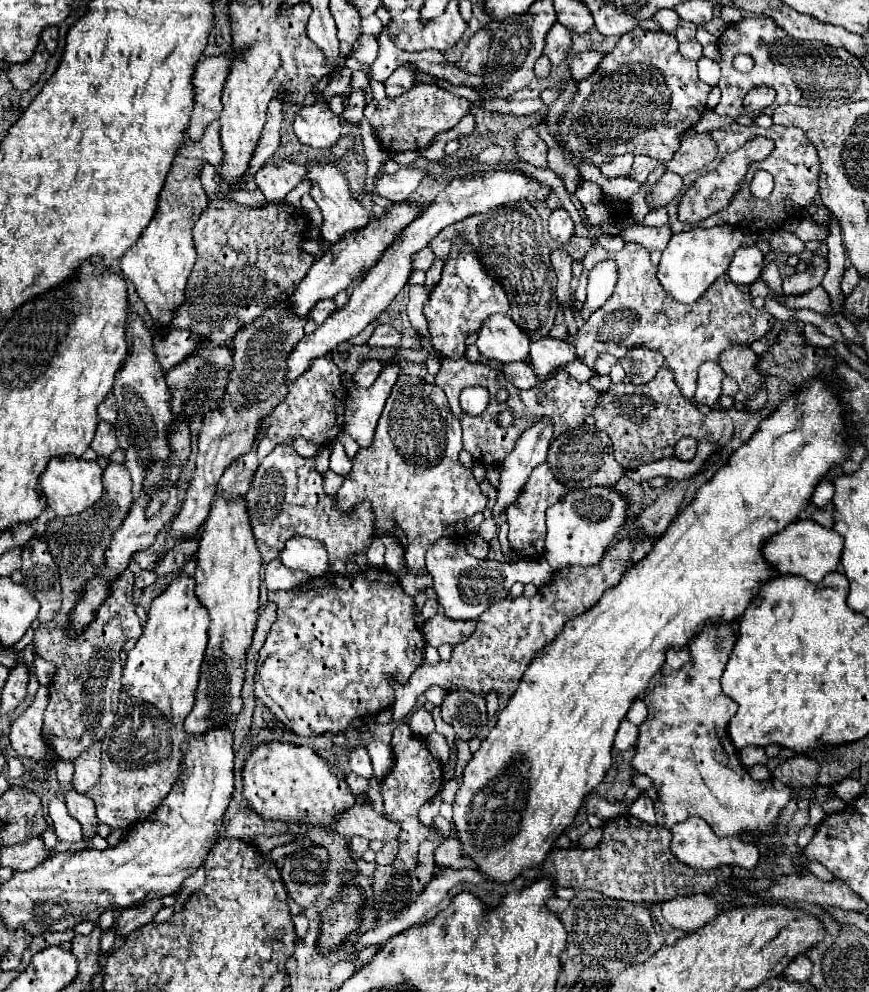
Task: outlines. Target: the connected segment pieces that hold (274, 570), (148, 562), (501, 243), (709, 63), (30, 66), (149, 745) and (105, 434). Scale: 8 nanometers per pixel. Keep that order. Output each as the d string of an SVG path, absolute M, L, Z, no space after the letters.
M272 560L266 566L266 586L268 590L288 590L288 588L296 588L304 582L308 582L310 576L306 572L300 570L290 570L286 568L280 560Z
M160 533L156 542L146 550L146 552L138 552L138 556L134 556L134 562L142 568L142 570L152 570L154 562L162 556L165 545L165 535Z
M514 204L510 208L494 208L486 214L450 224L428 242L434 256L444 260L450 254L450 238L454 234L466 236L466 240L476 248L486 272L502 282L512 304L508 314L522 328L522 332L526 332L532 340L548 336L558 312L558 300L554 294L556 274L552 270L550 248L542 234L542 220L536 208L532 204Z
M702 56L702 58L698 60L698 74L700 74L700 78L702 78L708 86L716 86L716 84L718 84L718 78L720 78L720 66L718 66L718 62Z
M38 44L32 60L28 60L26 64L20 64L20 66L12 64L8 76L10 76L10 82L14 84L14 88L16 90L30 90L38 82L38 78L42 76L48 58L50 58L50 54L48 54L46 46Z
M182 574L174 578L158 598L154 598L144 632L136 646L128 652L122 674L118 714L102 738L102 775L98 783L86 792L96 802L98 820L110 828L130 828L136 822L152 816L180 776L178 768L184 756L184 744L188 740L184 732L184 718L195 704L198 670L202 666L202 652L206 650L208 622L210 618L194 594L194 578Z
M100 422L96 436L90 444L90 448L98 454L98 456L110 456L114 450L118 450L118 438L116 438L116 430L112 424L108 422Z

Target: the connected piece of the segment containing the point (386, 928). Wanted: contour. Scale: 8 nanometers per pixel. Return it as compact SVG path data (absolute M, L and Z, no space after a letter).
M448 868L448 871L445 873L436 876L436 878L432 878L428 884L426 884L426 888L424 888L424 892L422 892L422 896L418 896L416 898L416 902L412 902L410 906L406 906L398 916L394 916L394 918L390 918L388 922L384 922L384 924L380 924L380 926L376 926L372 932L366 932L364 936L360 936L360 944L364 944L364 946L372 946L372 944L386 944L392 936L396 936L396 934L402 934L404 930L408 930L408 928L412 928L412 926L420 926L420 924L428 924L438 912L442 912L448 904L450 904L450 898L448 898L448 888L452 888L454 884L458 884L460 882L473 882L474 884L488 884L489 881L476 869L464 868L462 870L453 870Z

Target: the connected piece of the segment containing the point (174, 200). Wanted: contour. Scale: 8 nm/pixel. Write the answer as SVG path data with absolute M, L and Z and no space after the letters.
M184 156L174 158L162 186L162 200L158 202L154 218L144 228L136 244L120 260L122 274L136 286L138 296L146 304L156 328L168 328L176 314L176 308L186 302L186 280L196 260L192 228L202 210L208 206L208 196L204 194L200 182L200 168L202 160Z

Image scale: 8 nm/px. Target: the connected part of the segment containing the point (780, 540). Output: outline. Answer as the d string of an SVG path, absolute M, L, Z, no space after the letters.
M796 520L786 530L772 534L762 546L762 556L778 574L802 576L808 582L822 582L828 572L838 570L842 552L842 536L812 520Z

